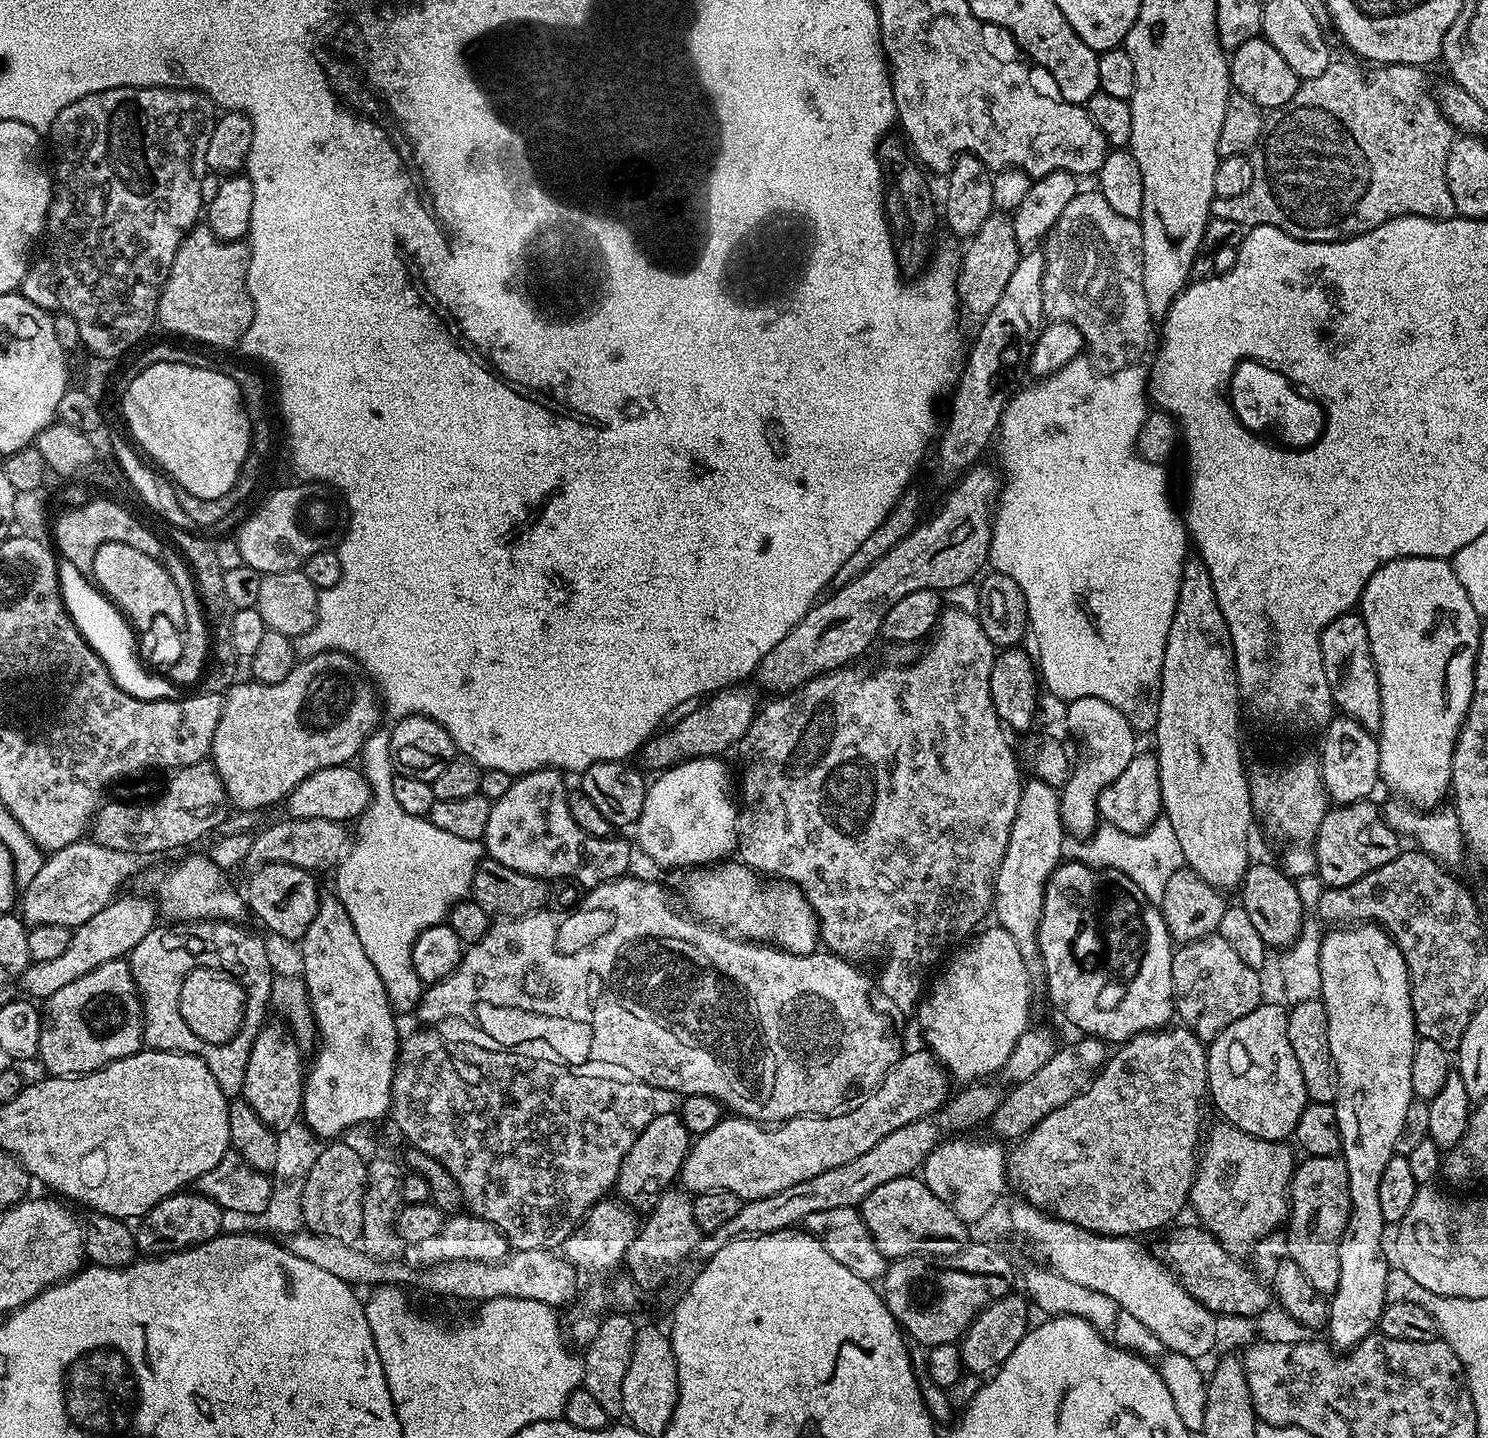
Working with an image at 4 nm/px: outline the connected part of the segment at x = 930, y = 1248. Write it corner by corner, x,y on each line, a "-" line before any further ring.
916,1174
894,1178
894,1182
885,1182
882,1186
878,1186
878,1190
871,1192
864,1199
864,1203
859,1205
858,1211
861,1218
866,1222
878,1250
882,1250
882,1254
888,1257
889,1261
898,1260
901,1256
949,1256
950,1254
958,1254
970,1240
968,1237
969,1225
960,1220
958,1214
954,1214
954,1210
950,1210
950,1206
946,1206
946,1202
942,1202
936,1197
926,1187
923,1179

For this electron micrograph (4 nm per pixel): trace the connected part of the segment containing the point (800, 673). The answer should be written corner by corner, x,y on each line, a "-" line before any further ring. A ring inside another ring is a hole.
980,467
969,468
947,489
948,497
941,502
937,516
929,520
927,517
917,524
909,536
902,538
902,542
886,554
886,558
878,558
866,574
858,574
854,582
846,582
846,586
835,589
831,593
833,596
825,595
794,625
790,634
762,658
754,680
772,692
768,694
792,692
816,676
824,676
856,662
881,635
883,619
890,608
908,594
927,588
960,588
967,580
975,581
985,571
989,563
994,505
1002,480
995,471
992,473
990,469

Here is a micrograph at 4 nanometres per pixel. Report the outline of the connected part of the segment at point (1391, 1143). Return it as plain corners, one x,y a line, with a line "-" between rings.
1360,924
1351,930
1328,930
1323,933
1319,964
1321,992
1324,1002
1330,1052
1336,1066
1336,1113
1340,1131
1340,1152
1348,1167
1350,1214
1342,1242
1338,1246
1338,1286
1328,1301
1327,1339
1338,1350
1356,1347
1374,1332
1386,1303
1386,1278
1390,1264
1384,1261
1382,1205
1378,1203
1378,1185
1390,1158
1396,1155
1398,1134
1406,1122
1406,1110
1413,1102
1410,1066
1414,1062
1414,1046
1418,1039
1410,1002
1410,978
1402,950
1384,928
1377,924

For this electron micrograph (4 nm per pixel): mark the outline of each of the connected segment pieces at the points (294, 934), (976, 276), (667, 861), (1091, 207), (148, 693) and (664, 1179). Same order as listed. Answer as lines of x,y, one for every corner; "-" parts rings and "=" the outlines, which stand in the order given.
266,864
255,869
252,881
248,884
246,891
246,903
250,909
251,915
257,916
270,931
276,936
281,936
284,940
298,942
306,934
306,926
314,922
314,914
318,912
322,890
316,886
316,880
311,871
307,868
290,866
289,864
=
999,210
982,222
979,230
967,241
968,249
964,257
959,257
956,274
956,297
960,299
961,309
975,318
983,318
994,310
998,298
1002,298
1002,290
1006,290
1006,282
1010,282
1010,274
1014,274
1014,266
1018,266
1022,255
1020,244
1014,238
1014,226
1011,215
=
697,756
696,759
694,760
685,760
684,763
682,764
678,764
676,765
675,768
666,768
663,769
663,771
661,771
659,773
660,776
657,778
656,781
651,781
651,783
648,784
648,793
646,794
646,802
642,802
642,814
637,818
635,825
634,825
634,831
636,831
636,840
635,843
638,845
639,848
639,844
640,843
640,848
642,851
645,852
646,855
649,856
650,859
653,860
654,863
657,864
658,867
660,868
684,868
683,870
692,870
695,869
697,866
712,866
715,865
717,862
723,861
725,858
731,857
728,856
733,853
735,853
737,851
738,848
738,841
736,839
736,818
738,815
738,800
736,797
736,800
734,797
732,797
732,776
730,773
728,773
728,768
726,765
723,764
723,759
714,757
714,756
=
1080,190
1074,198
1070,198
1066,210
1062,210
1058,222
1044,237
1042,251
1042,306
1045,317
1049,321
1073,324
1082,334
1087,355
1093,361
1101,360
1112,370
1137,363
1148,344
1148,331
1154,324
1154,317
1146,306
1140,221
1117,214
1098,190
=
61,559
58,563
58,578
60,593
64,595
64,605
72,615
72,621
78,626
86,643
98,654
98,658
102,658
106,670
110,670
118,687
139,700
181,699
181,689
173,684
167,675
157,674
146,666
138,651
138,640
134,635
134,629
124,613
82,570
78,570
78,566
=
675,1111
653,1115
650,1126
638,1134
638,1142
630,1146
626,1158
622,1158
620,1173
616,1179
615,1195
637,1214
647,1214
665,1191
679,1177
680,1168
688,1156
690,1134
684,1119

